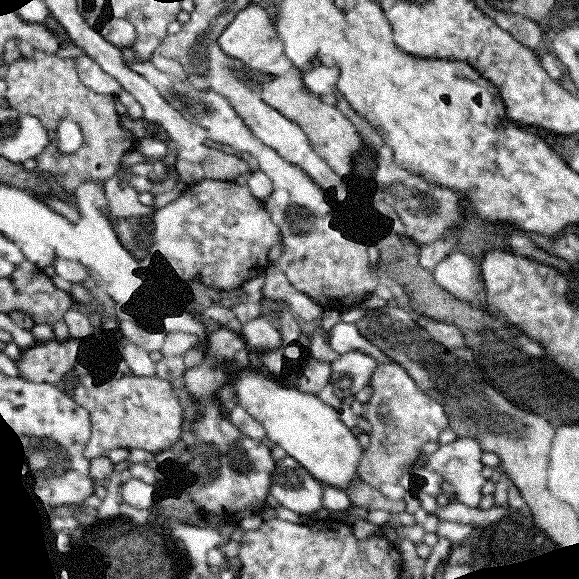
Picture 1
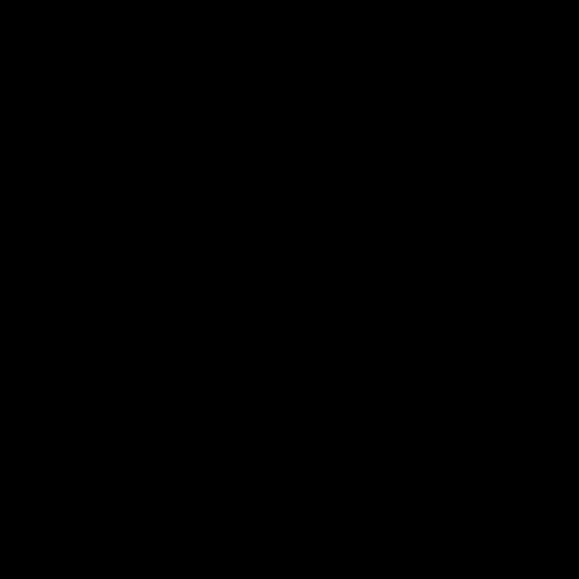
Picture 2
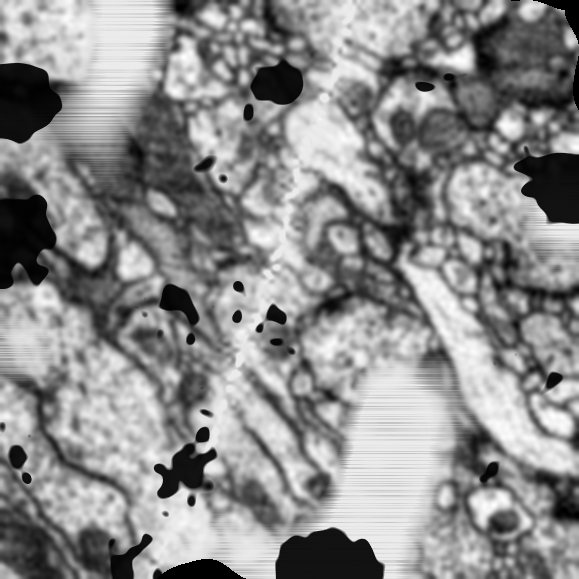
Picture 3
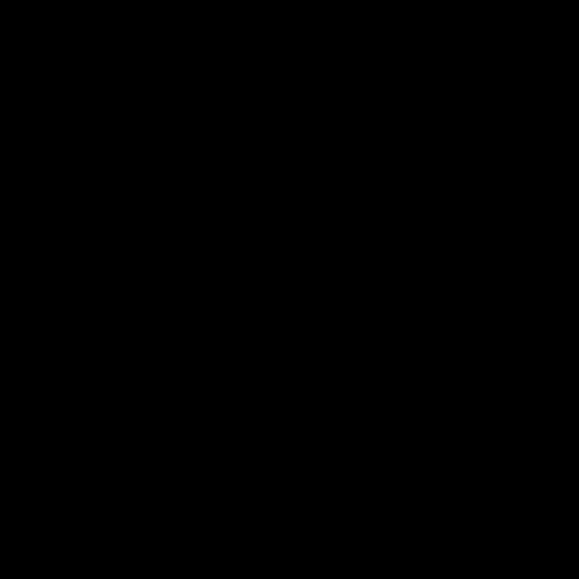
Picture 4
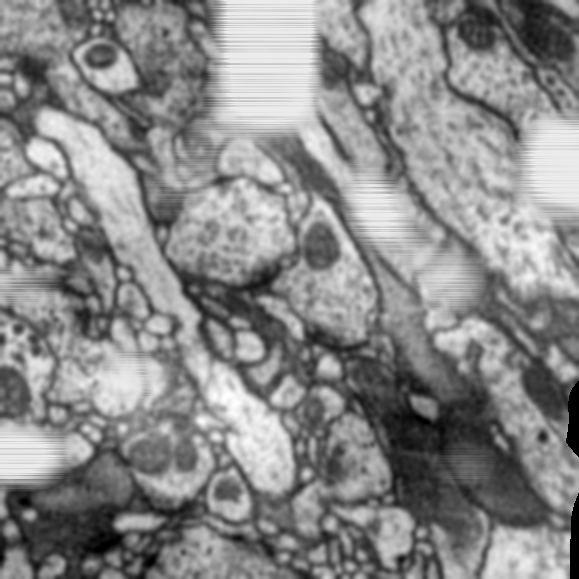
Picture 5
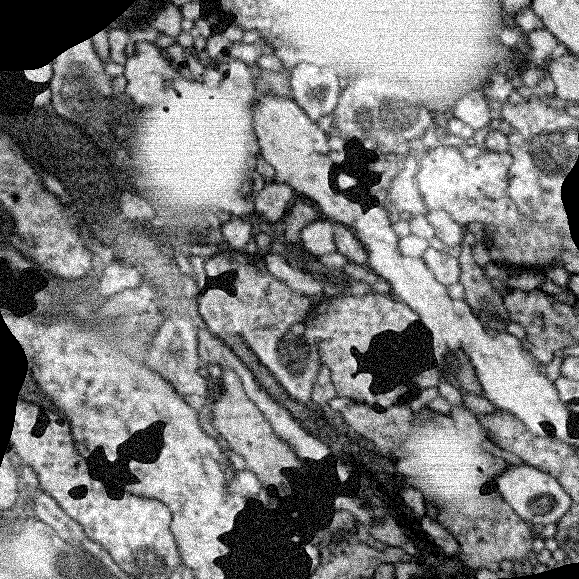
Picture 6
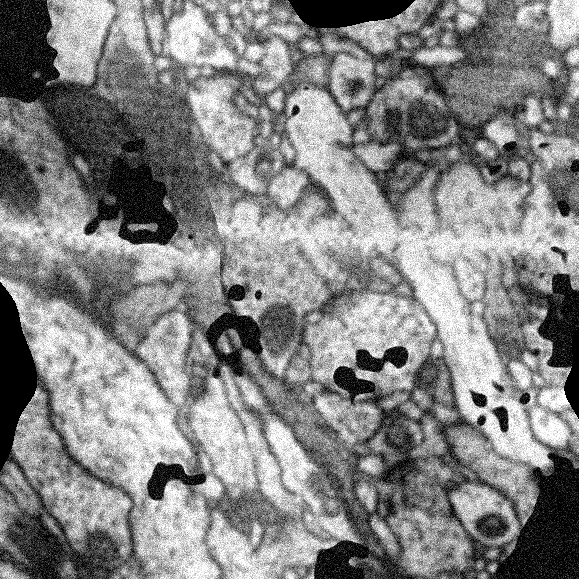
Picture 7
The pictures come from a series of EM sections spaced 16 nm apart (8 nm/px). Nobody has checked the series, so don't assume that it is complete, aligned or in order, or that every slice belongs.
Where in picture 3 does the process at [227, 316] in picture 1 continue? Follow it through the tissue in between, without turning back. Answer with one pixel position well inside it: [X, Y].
[378, 272]

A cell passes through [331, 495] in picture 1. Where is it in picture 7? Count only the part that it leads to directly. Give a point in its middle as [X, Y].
[309, 45]

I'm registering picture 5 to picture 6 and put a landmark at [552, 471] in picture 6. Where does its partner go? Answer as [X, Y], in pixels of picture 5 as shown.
[86, 86]

